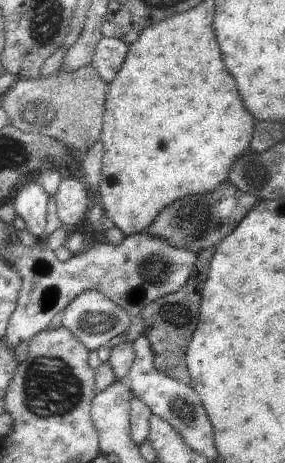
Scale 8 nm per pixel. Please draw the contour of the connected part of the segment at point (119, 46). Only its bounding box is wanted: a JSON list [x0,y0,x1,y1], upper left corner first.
[90,37,129,84]

